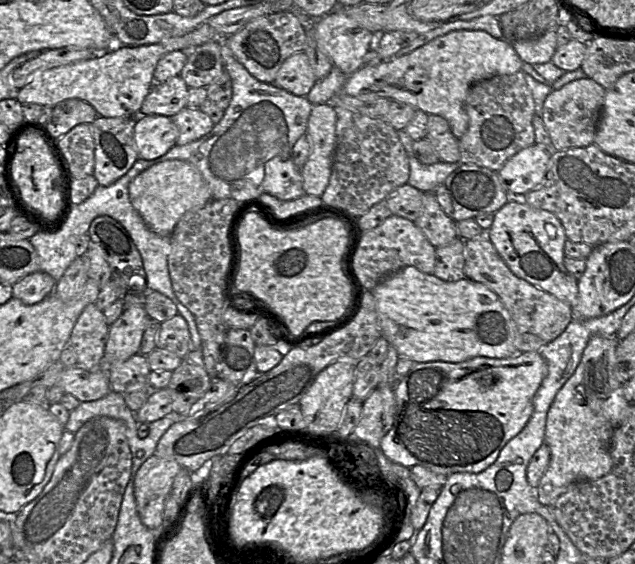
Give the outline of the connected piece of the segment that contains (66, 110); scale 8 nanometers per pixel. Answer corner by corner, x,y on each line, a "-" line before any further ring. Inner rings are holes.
68,99
52,108
51,116
45,125
53,136
60,138
76,125
91,124
98,116
89,103
79,99

